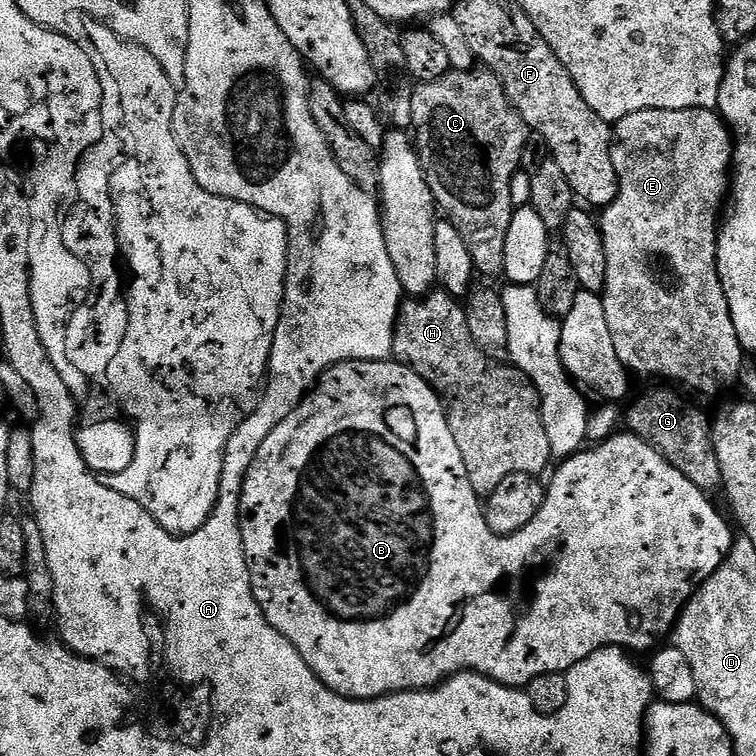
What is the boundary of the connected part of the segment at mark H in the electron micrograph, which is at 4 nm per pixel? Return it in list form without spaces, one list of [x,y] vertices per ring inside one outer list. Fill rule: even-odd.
[[[433,290],[424,296],[405,299],[396,315],[392,354],[399,363],[414,369],[441,397],[450,401],[452,432],[467,462],[468,477],[480,497],[487,498],[498,482],[502,482],[502,478],[510,478],[510,474],[521,472],[534,476],[543,473],[548,463],[553,463],[548,427],[540,415],[535,391],[515,367],[491,360],[477,346],[470,332],[465,305],[457,297],[443,290]]]

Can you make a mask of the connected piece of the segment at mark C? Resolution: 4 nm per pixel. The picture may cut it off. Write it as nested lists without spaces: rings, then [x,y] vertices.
[[[455,70],[447,72],[442,78],[438,78],[429,84],[420,84],[412,93],[412,126],[411,131],[414,133],[414,143],[420,151],[420,162],[424,166],[425,173],[428,177],[428,185],[436,198],[436,203],[441,209],[449,208],[450,219],[454,226],[458,226],[458,230],[462,234],[462,238],[466,242],[466,246],[470,250],[470,258],[474,262],[477,273],[484,276],[504,276],[504,267],[506,266],[506,234],[510,230],[510,222],[514,205],[511,200],[511,179],[514,178],[516,172],[521,171],[522,164],[520,159],[524,156],[524,147],[528,144],[528,136],[530,137],[530,129],[528,123],[525,122],[516,107],[512,104],[512,99],[508,97],[504,84],[500,77],[491,70],[469,70],[467,72],[457,72]]]

